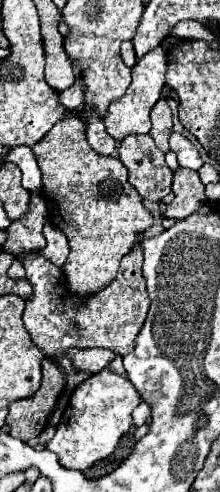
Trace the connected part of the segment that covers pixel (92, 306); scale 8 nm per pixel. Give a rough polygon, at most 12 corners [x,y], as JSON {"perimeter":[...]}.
{"perimeter":[[139,238],[117,278],[79,308],[61,268],[27,254],[31,340],[67,372],[57,424],[89,378],[67,348],[129,354],[149,296]]}

